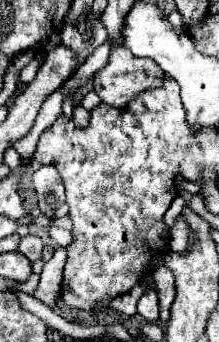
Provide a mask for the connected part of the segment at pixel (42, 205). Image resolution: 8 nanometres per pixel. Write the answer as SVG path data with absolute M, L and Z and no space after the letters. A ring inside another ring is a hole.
M42 166L34 172L34 190L38 194L38 208L46 218L54 218L54 212L64 202L64 184L54 166Z

